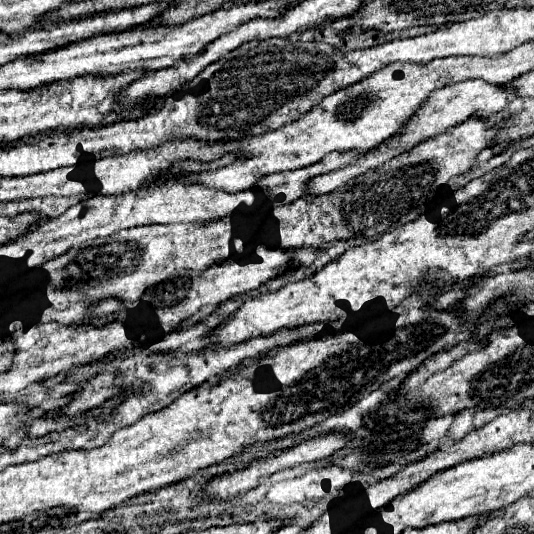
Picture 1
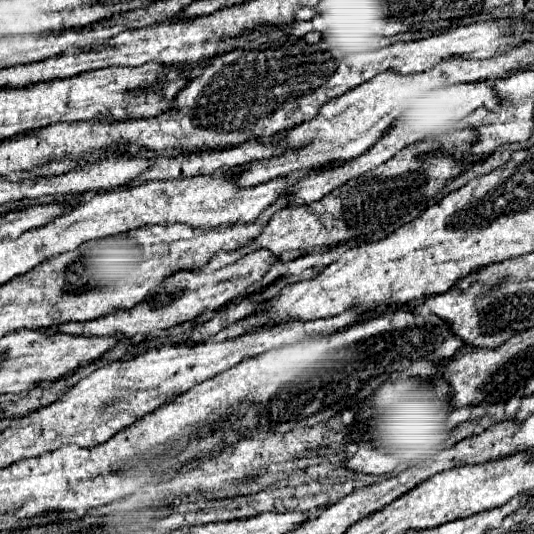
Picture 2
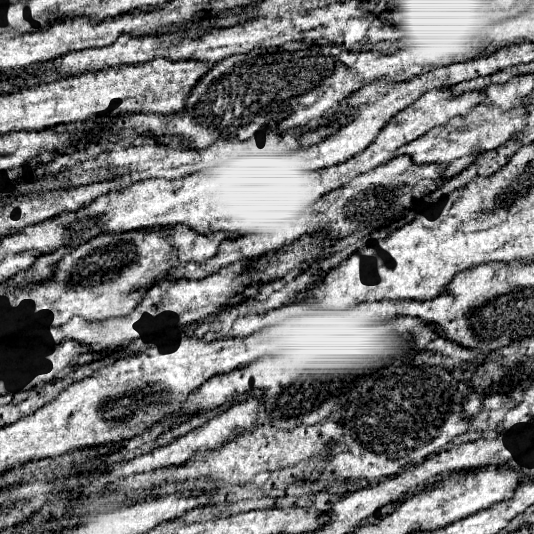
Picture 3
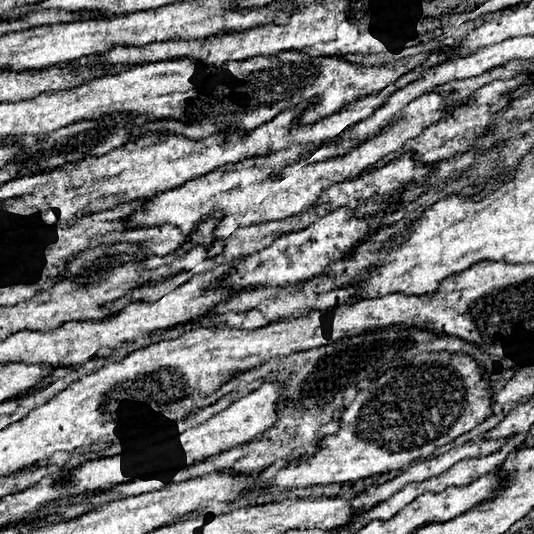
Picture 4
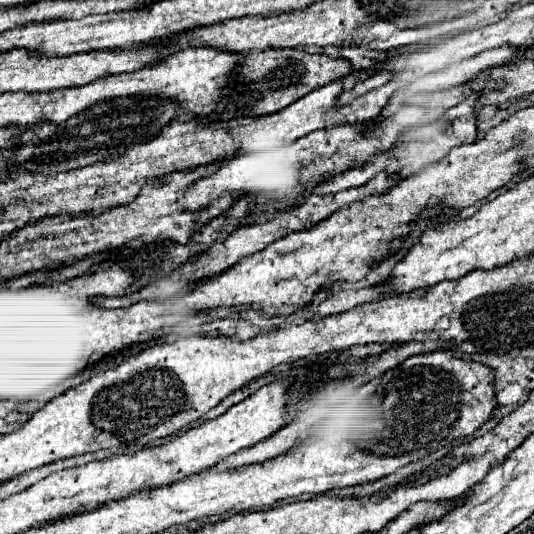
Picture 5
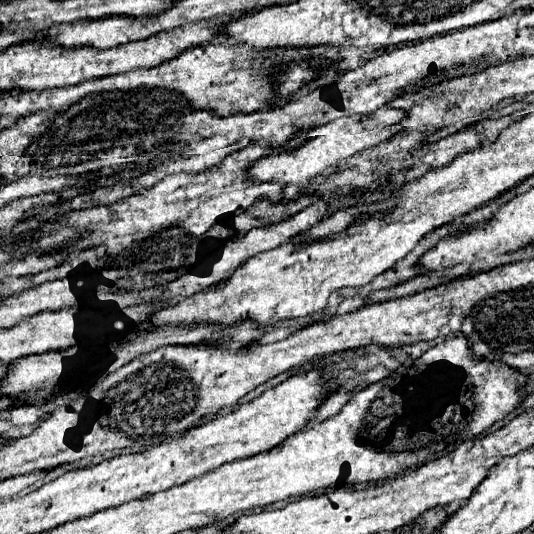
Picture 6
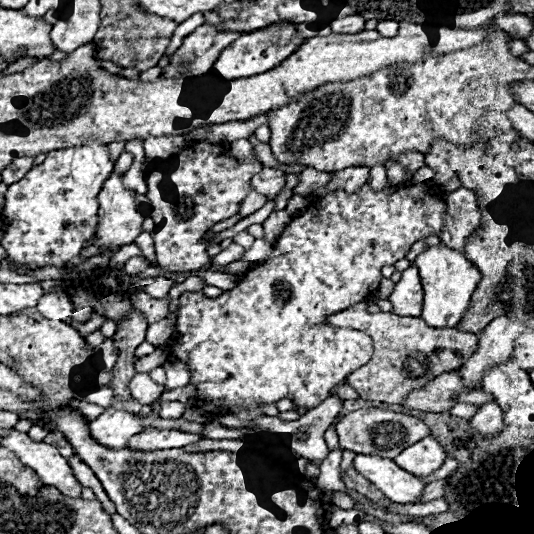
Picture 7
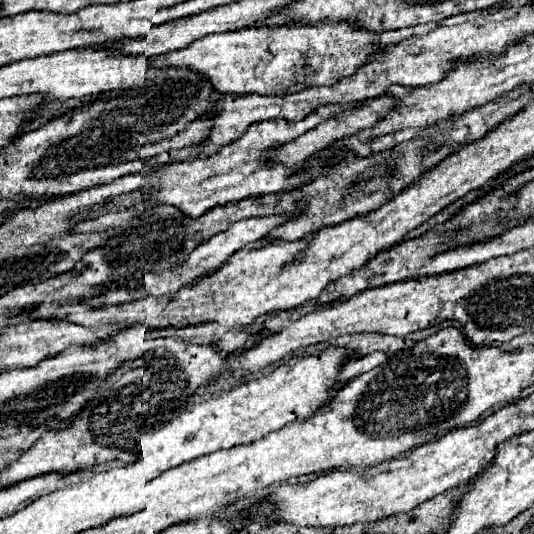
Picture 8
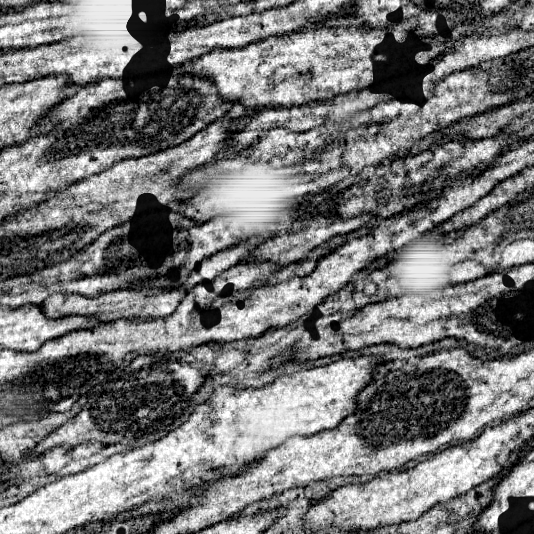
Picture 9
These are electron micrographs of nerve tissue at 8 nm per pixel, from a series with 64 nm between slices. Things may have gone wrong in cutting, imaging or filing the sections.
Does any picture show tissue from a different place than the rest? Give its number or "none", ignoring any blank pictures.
7

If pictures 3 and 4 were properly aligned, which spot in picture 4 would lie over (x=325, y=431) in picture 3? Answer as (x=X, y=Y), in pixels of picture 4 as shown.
(x=333, y=425)

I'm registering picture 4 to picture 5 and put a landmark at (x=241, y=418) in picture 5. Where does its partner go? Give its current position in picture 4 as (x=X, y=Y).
(x=249, y=412)

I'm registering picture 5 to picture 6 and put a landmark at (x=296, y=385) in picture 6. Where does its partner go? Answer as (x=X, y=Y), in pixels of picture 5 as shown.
(x=287, y=386)

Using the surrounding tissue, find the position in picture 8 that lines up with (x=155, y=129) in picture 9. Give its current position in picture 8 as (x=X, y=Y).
(x=155, y=116)

